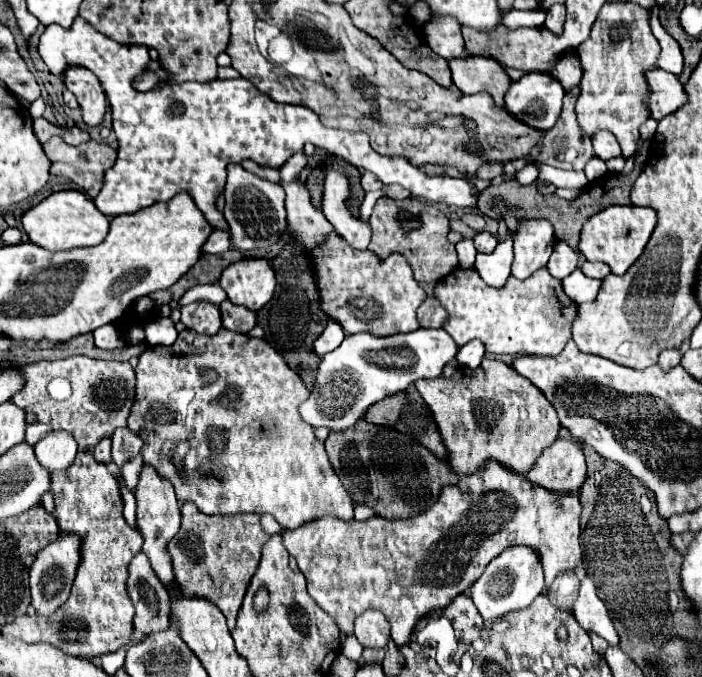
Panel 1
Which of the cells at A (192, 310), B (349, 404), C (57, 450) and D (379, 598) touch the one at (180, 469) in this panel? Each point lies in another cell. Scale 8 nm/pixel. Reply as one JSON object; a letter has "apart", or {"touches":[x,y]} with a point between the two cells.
{"A":{"touches":[203,332]},"B":{"touches":[299,412]},"C":"apart","D":{"touches":[319,518]}}

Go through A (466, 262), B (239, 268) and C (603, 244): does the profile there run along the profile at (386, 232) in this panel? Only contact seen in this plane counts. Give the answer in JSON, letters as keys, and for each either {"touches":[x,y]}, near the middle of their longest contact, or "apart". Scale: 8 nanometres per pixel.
{"A":{"touches":[457,254]},"B":"apart","C":"apart"}

